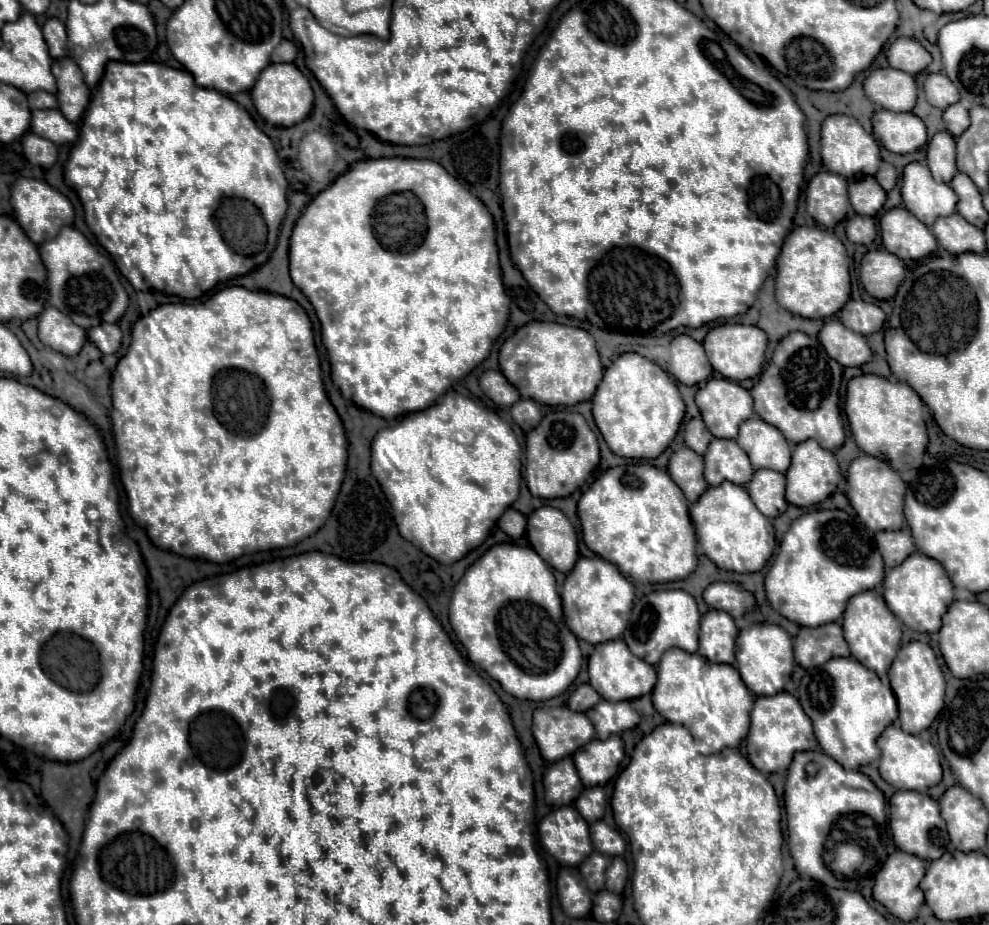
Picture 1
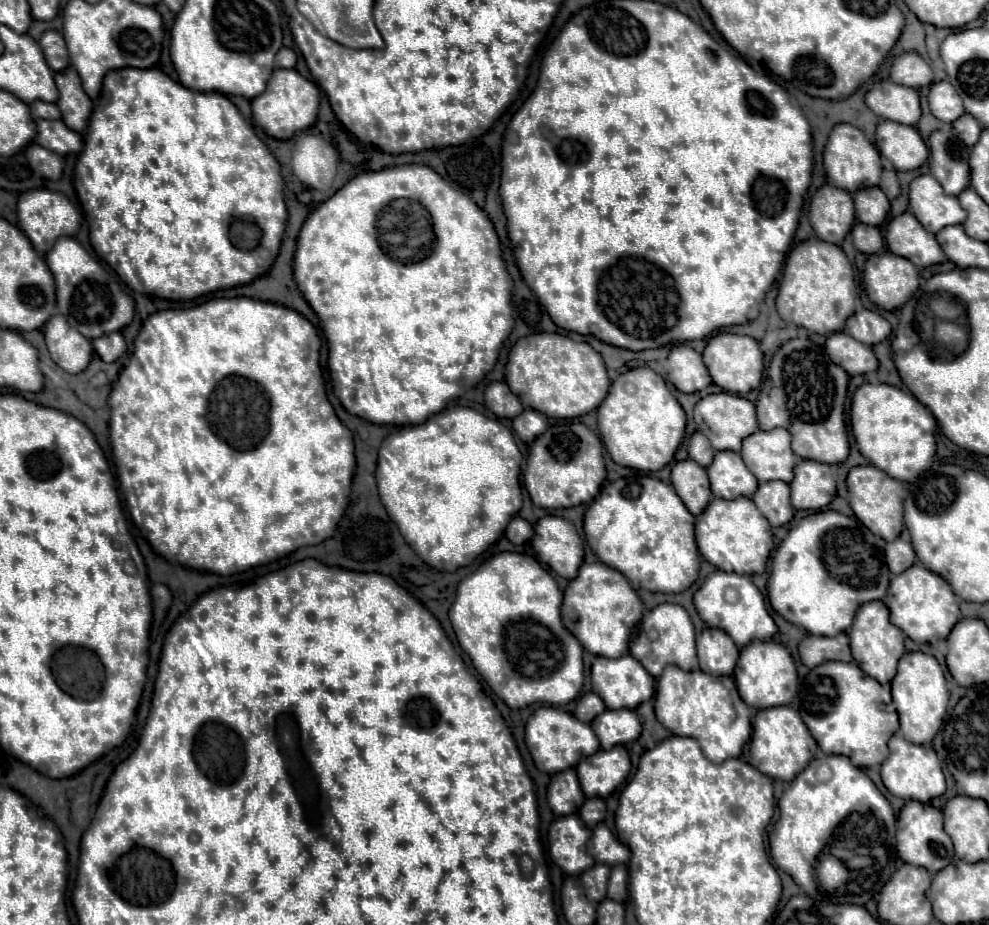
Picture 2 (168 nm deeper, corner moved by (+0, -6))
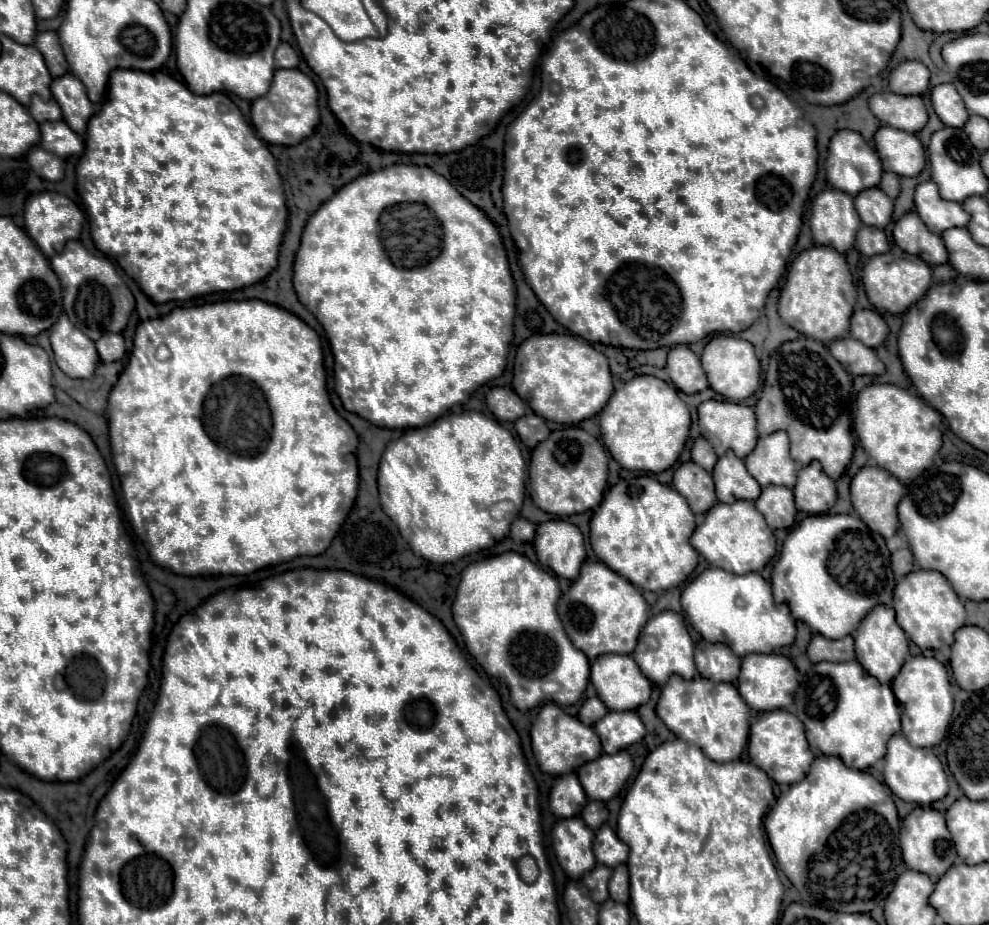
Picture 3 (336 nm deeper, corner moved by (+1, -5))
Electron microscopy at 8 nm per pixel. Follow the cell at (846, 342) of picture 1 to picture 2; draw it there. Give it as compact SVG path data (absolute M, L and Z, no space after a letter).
M834 332L826 338L824 344L830 360L838 366L842 366L850 376L874 372L878 368L878 358L874 350L854 338L846 332Z

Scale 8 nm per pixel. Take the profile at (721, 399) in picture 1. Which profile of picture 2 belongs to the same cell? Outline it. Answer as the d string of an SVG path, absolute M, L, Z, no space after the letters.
M720 392L720 394L710 394L702 398L696 408L694 408L694 420L700 426L700 432L710 438L710 444L716 450L734 450L740 452L742 440L748 438L758 430L758 420L756 420L756 410L754 404L742 396Z

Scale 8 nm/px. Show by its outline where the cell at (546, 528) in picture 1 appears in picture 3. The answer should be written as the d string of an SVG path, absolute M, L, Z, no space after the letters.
M563 519L545 521L537 525L535 551L541 565L565 579L575 579L585 559L585 545L581 531Z

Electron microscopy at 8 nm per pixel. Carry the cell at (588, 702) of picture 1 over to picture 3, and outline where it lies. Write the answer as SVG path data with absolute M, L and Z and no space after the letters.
M591 697L591 699L585 699L583 701L577 717L585 725L595 725L605 713L607 713L607 707L603 705L603 701L599 697Z

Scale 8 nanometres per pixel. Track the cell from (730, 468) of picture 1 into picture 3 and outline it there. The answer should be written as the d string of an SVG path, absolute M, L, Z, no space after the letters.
M725 453L723 457L719 457L711 475L719 501L753 501L761 493L759 483L747 473L745 461L735 457L733 453Z

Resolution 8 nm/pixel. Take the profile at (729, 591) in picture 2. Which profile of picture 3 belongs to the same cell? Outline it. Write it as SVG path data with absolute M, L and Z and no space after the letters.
M719 567L705 569L697 579L693 579L681 595L681 605L687 613L689 623L707 641L725 641L739 657L749 653L773 653L783 645L791 645L795 639L795 621L789 617L785 605L775 605L771 595L771 585L759 573L735 575Z

